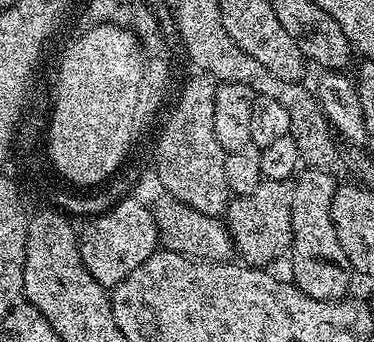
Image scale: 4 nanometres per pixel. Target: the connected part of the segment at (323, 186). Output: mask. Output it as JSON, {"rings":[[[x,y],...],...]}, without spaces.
{"rings":[[[304,168],[292,182],[294,208],[290,278],[303,294],[323,302],[343,299],[349,293],[348,285],[354,279],[352,265],[350,260],[346,260],[346,252],[342,252],[342,244],[338,244],[338,232],[334,232],[334,220],[330,216],[330,204],[334,204],[334,192],[338,185],[336,177],[335,173],[327,170]]]}

